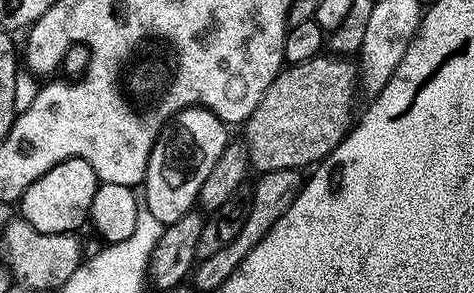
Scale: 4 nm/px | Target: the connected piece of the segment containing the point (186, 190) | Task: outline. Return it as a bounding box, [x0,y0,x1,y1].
[142,107,230,226]

